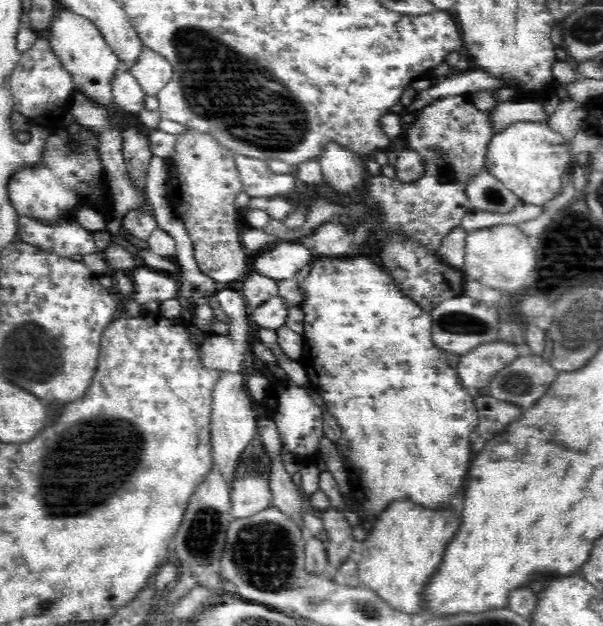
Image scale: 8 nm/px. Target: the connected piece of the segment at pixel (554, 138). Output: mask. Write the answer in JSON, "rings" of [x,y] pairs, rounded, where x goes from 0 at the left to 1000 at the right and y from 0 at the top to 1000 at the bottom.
{"rings":[[[862,195],[818,217],[804,262],[864,323],[896,329],[915,318],[934,297],[932,278],[945,256],[934,227],[932,219],[905,198]]]}

